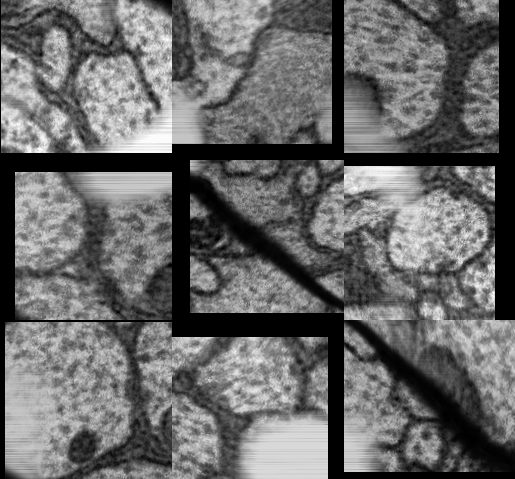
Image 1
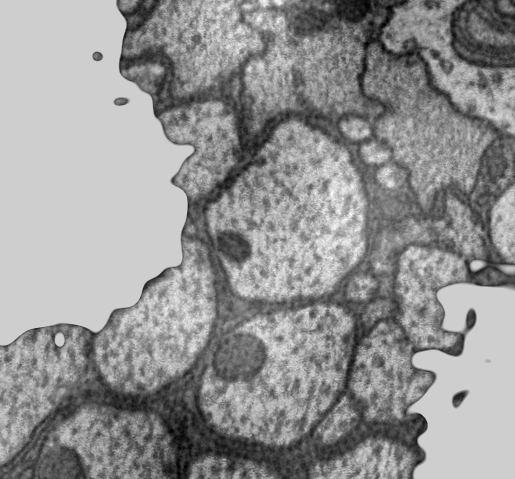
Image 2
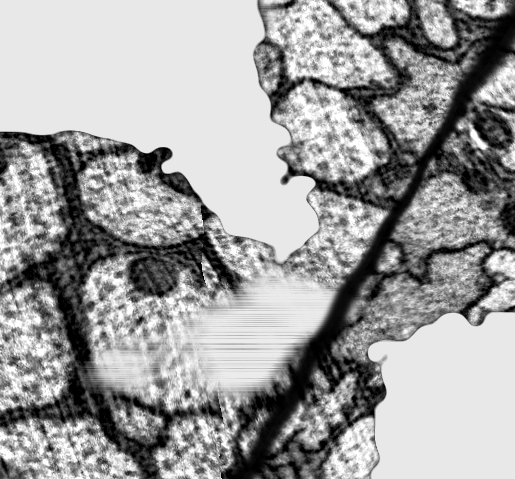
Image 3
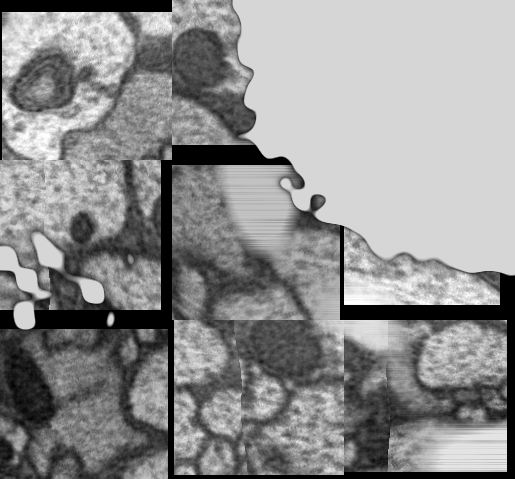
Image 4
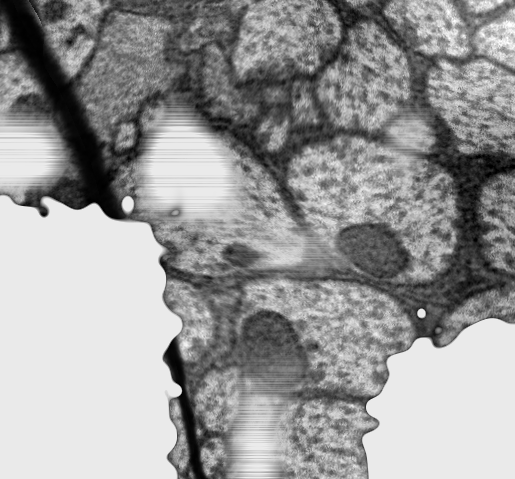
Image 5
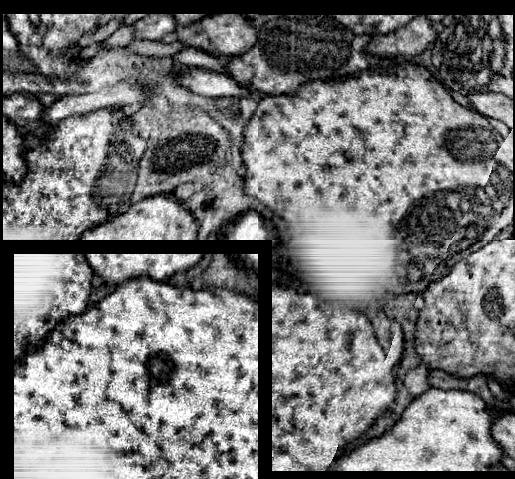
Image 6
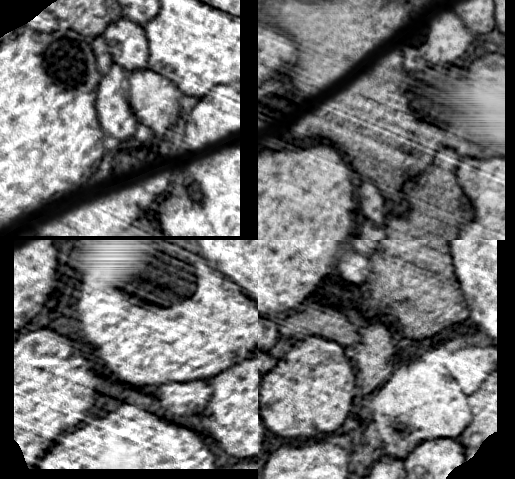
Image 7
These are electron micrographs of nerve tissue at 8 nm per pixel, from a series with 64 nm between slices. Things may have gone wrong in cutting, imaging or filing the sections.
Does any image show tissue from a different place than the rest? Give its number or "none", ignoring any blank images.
6

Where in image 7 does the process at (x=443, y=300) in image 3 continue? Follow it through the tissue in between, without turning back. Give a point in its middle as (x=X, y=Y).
(x=412, y=280)

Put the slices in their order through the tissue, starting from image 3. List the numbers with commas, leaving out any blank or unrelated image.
3, 2, 1, 4, 5, 7

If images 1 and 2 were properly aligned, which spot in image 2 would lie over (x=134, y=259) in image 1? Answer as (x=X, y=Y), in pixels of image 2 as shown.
(x=89, y=435)

